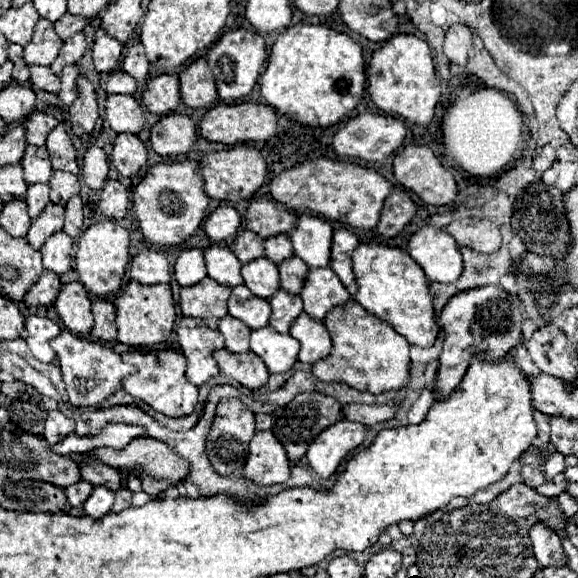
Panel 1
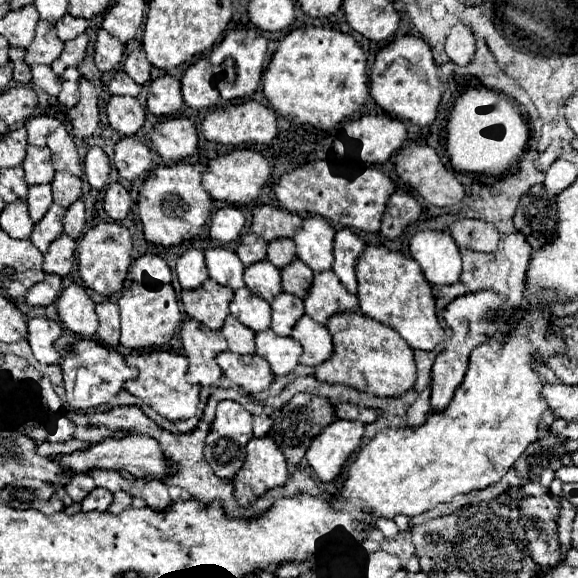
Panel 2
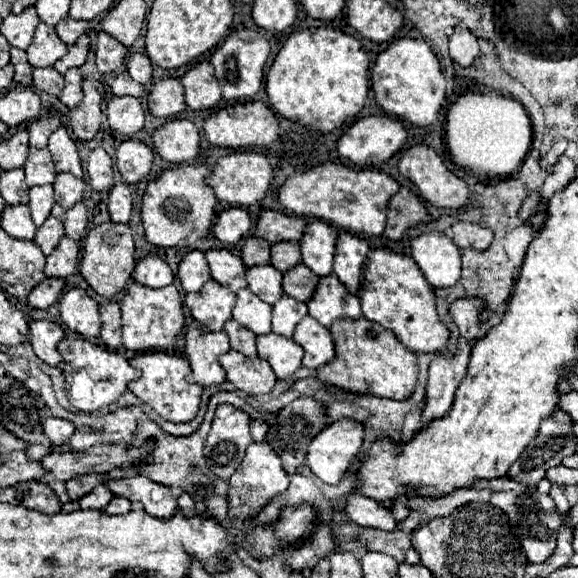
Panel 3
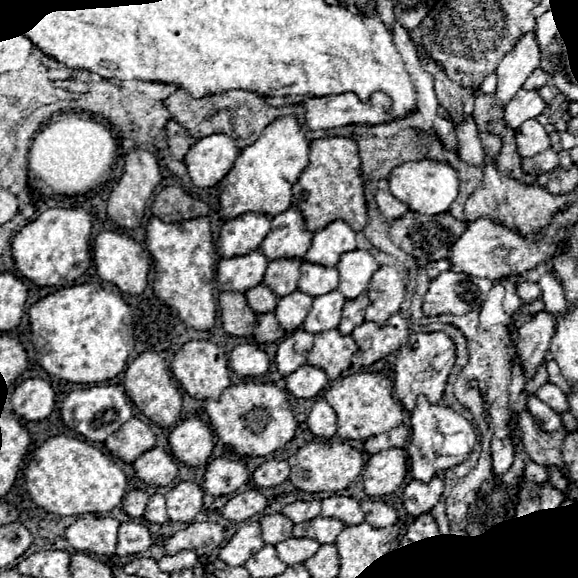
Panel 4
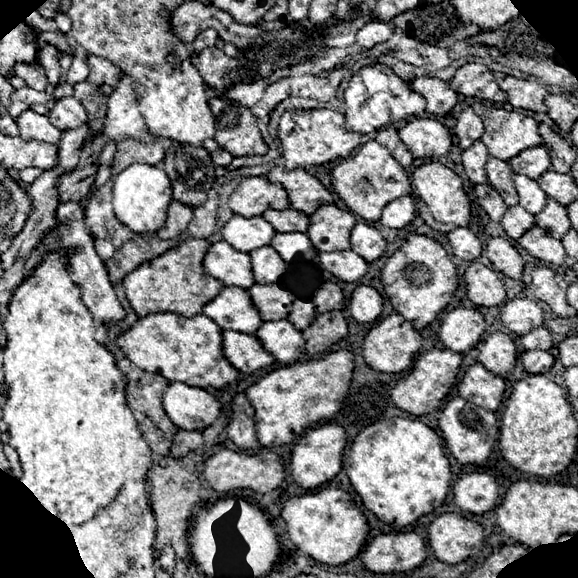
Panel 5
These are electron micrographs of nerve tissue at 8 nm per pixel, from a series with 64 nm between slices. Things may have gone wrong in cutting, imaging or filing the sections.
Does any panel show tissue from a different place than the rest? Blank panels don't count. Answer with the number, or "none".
none

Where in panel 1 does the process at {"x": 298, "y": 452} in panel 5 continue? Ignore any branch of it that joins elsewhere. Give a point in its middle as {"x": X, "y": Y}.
{"x": 369, "y": 137}

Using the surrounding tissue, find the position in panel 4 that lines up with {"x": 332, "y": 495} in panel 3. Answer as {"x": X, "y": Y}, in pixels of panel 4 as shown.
{"x": 467, "y": 176}

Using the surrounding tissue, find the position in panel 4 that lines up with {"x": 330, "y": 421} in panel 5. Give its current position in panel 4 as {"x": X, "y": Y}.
{"x": 151, "y": 282}

